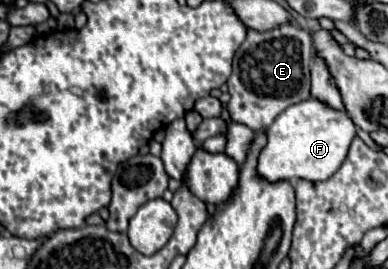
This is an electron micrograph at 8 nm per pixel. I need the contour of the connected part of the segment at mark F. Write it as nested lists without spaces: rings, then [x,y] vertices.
[[[316,98],[288,106],[268,128],[268,144],[258,158],[258,174],[270,182],[278,180],[326,180],[344,162],[348,148],[356,136],[356,124],[346,110],[336,112]]]

